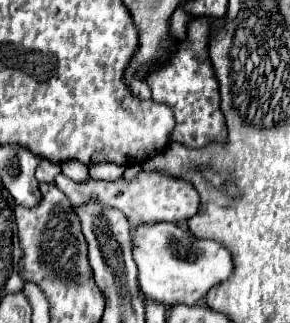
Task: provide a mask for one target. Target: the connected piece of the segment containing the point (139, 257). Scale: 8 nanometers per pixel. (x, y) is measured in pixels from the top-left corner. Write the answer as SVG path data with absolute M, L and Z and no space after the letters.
M151 224L131 230L133 234L133 260L139 268L139 288L145 298L157 300L167 306L201 302L207 292L227 280L233 272L229 250L215 240L193 238L187 228L177 224Z

